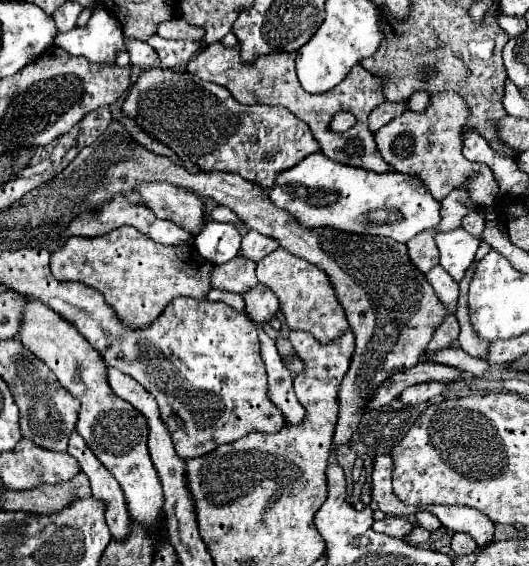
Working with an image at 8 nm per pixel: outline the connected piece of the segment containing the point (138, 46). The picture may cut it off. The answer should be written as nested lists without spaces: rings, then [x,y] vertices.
[[[126,39],[126,45],[128,45],[128,55],[130,55],[130,63],[134,67],[140,67],[140,69],[150,69],[156,65],[158,61],[158,55],[156,51],[144,43],[144,41],[136,41],[136,39]]]

